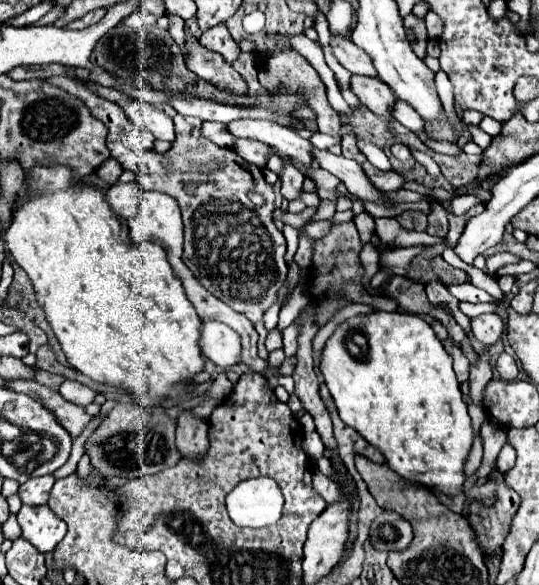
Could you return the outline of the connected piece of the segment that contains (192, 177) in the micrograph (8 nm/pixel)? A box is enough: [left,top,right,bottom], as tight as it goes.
[48,77,288,359]

